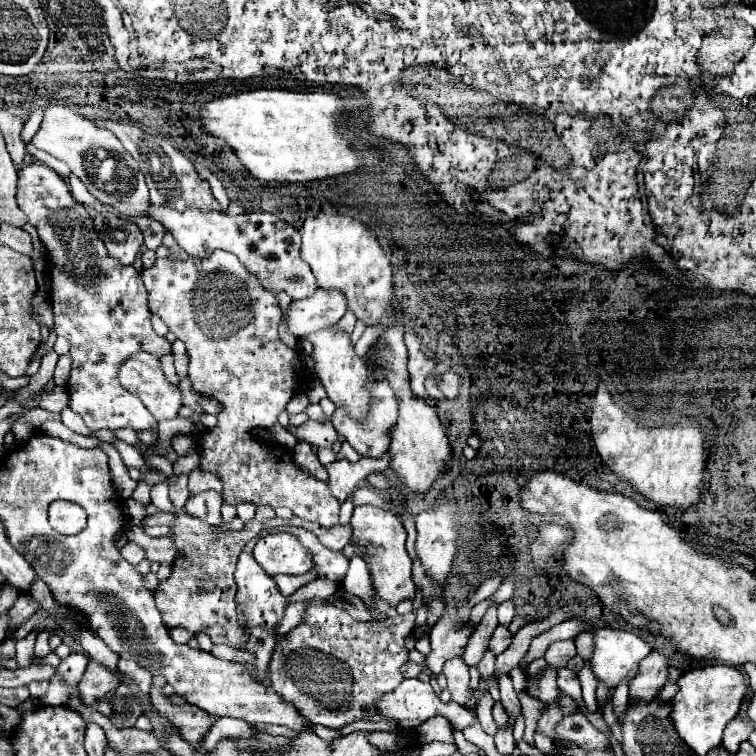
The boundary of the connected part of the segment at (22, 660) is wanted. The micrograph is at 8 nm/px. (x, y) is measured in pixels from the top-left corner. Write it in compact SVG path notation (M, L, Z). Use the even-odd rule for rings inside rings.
M32 632L25 638L16 641L16 661L20 668L27 667L31 664L34 657L34 646L37 633Z

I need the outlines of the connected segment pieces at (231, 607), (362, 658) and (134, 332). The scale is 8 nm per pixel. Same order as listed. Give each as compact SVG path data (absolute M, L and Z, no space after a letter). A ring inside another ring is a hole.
M183 508L171 510L173 522L169 538L173 540L177 554L172 563L171 576L159 582L155 590L155 604L163 616L167 628L181 626L189 632L205 632L213 644L227 644L227 646L241 646L245 644L245 628L241 628L239 612L237 612L237 584L233 578L237 558L247 542L257 538L265 528L261 522L251 520L245 530L229 530L229 528L215 528L189 516Z
M311 600L311 606L305 612L305 622L277 640L269 664L271 686L313 724L343 728L351 720L389 720L375 712L375 700L403 682L399 668L407 662L409 650L405 648L405 638L413 630L413 624L415 614L395 616L383 622L357 622L343 608L331 606L323 600Z
M27 164L19 174L19 186L17 186L17 204L27 214L29 224L35 226L39 240L47 248L47 262L55 270L47 270L47 276L51 280L49 298L55 314L55 332L57 336L65 336L71 344L69 356L73 360L71 364L71 376L67 380L67 394L69 394L69 408L83 416L87 428L91 432L97 432L101 428L133 428L133 430L147 430L155 424L155 418L145 408L141 398L127 392L119 380L117 370L121 362L127 356L133 356L135 352L149 352L153 356L163 356L171 352L171 344L167 338L161 338L151 328L151 312L147 308L147 290L143 286L141 274L133 266L121 266L117 258L107 254L107 248L103 240L99 238L99 232L93 224L91 214L85 210L83 204L73 200L69 194L69 188L65 180L45 164Z

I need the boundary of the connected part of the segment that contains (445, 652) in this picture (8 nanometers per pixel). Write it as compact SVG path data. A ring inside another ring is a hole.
M449 604L445 608L443 618L431 628L429 640L431 640L431 654L425 656L425 666L433 672L439 674L443 664L451 660L453 656L461 656L465 650L465 644L471 636L471 624L465 624L461 630L455 630L455 618L459 614L461 606Z

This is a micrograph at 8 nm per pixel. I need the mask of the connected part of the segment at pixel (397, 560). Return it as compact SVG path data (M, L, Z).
M361 506L361 508L355 508L353 512L351 530L353 530L351 544L357 548L363 548L363 558L367 558L367 564L371 570L371 582L375 586L377 596L389 606L397 606L403 600L413 600L417 592L415 582L411 580L413 560L409 558L405 550L407 532L401 520L389 510L381 510L375 506Z

